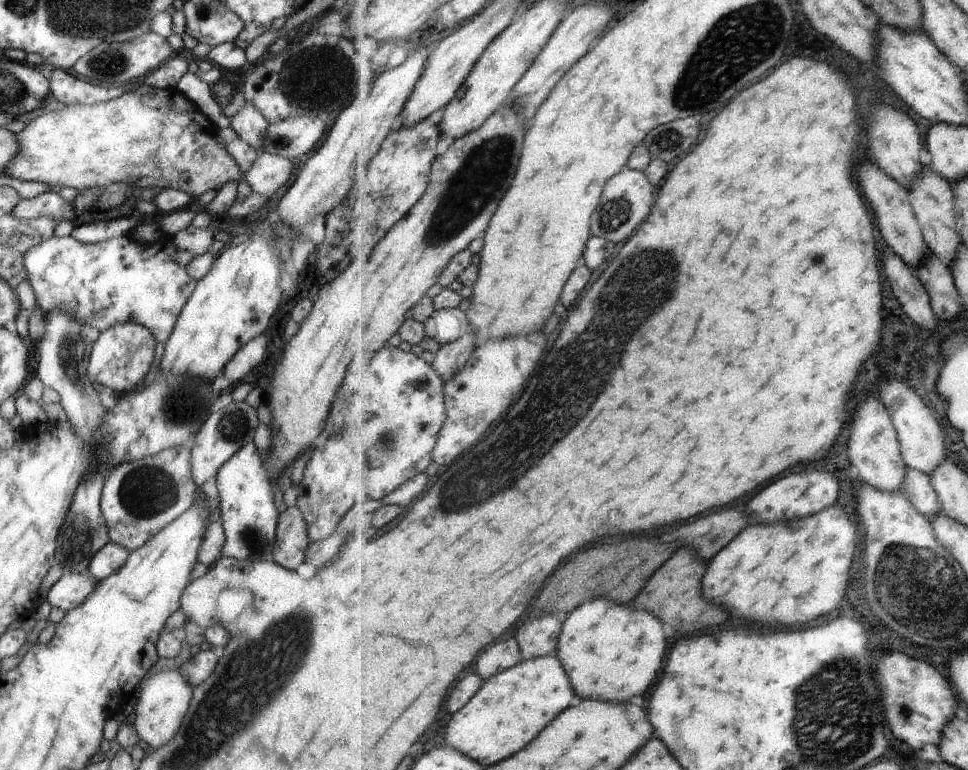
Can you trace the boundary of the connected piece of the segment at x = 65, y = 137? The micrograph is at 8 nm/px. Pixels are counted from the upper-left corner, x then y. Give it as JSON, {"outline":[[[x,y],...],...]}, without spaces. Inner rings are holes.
{"outline":[[[144,83],[133,91],[126,91],[124,94],[121,94],[112,100],[107,100],[106,102],[99,102],[93,105],[65,105],[62,109],[42,112],[38,114],[38,116],[28,120],[28,122],[26,122],[26,128],[24,128],[22,132],[15,134],[19,142],[19,151],[17,152],[17,155],[7,163],[5,174],[12,178],[19,178],[20,180],[44,182],[54,190],[59,190],[68,186],[68,188],[77,188],[82,191],[83,189],[90,187],[105,187],[112,183],[124,183],[132,185],[136,189],[178,189],[193,196],[195,199],[209,190],[220,190],[223,185],[231,180],[237,180],[239,182],[240,176],[242,176],[238,163],[229,155],[225,143],[219,142],[213,137],[213,132],[216,132],[216,127],[217,126],[213,126],[212,122],[204,116],[204,113],[196,106],[196,104],[191,100],[188,100],[188,98],[186,98],[186,96],[184,96],[178,89],[159,89]]]}

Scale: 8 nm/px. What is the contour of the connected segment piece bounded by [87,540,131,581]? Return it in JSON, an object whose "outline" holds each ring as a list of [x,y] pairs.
{"outline":[[[111,540],[96,551],[91,558],[87,572],[101,581],[126,564],[130,553],[130,550]]]}

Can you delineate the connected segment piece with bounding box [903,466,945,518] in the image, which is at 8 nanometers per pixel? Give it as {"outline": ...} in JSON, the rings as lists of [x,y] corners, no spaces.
{"outline":[[[908,466],[903,490],[908,500],[911,500],[912,504],[928,518],[945,512],[944,503],[929,474]]]}

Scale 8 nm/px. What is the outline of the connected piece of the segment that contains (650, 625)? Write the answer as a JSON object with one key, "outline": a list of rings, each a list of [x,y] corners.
{"outline":[[[608,597],[592,599],[567,615],[557,655],[571,676],[576,694],[583,700],[594,698],[594,700],[606,700],[606,702],[618,702],[618,704],[630,702],[638,694],[644,696],[658,680],[664,668],[664,658],[668,654],[668,636],[666,636],[664,623],[654,613],[638,611],[633,606],[617,603]]]}

